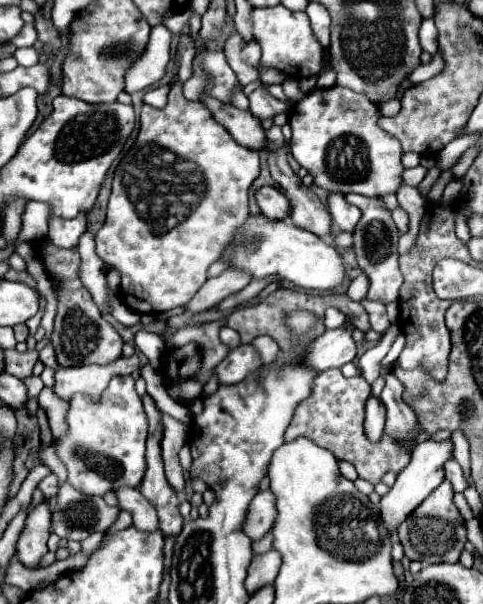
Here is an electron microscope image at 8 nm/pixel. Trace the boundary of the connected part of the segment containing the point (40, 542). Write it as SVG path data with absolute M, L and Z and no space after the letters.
M44 499L40 505L36 505L28 513L26 525L24 525L20 539L16 543L18 559L30 569L36 569L40 557L48 551L46 541L50 537L50 515L52 513L50 513L48 501Z

